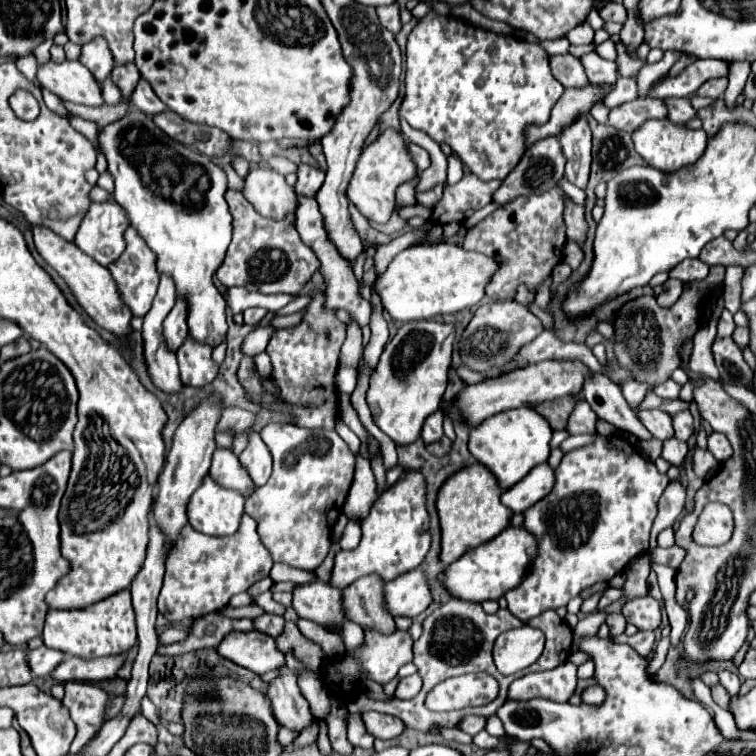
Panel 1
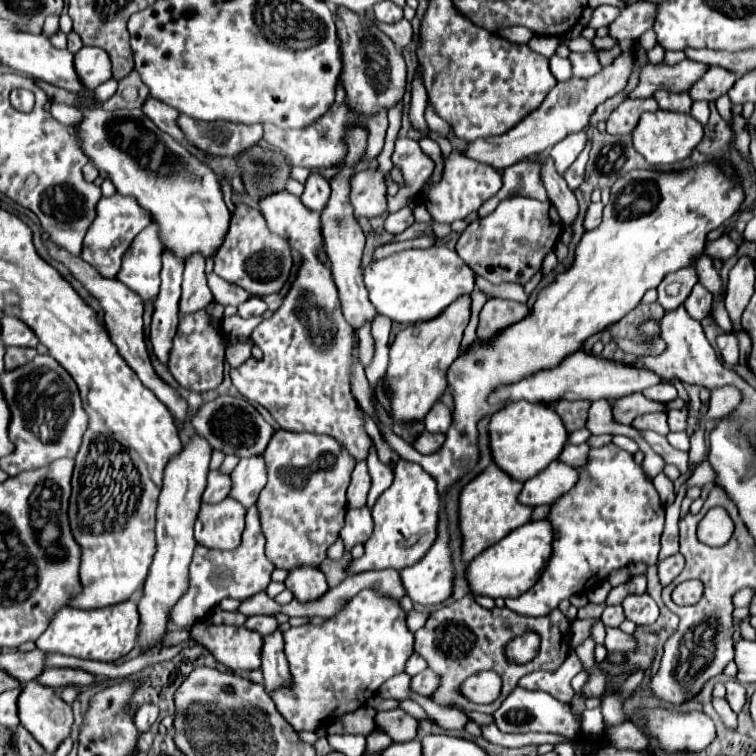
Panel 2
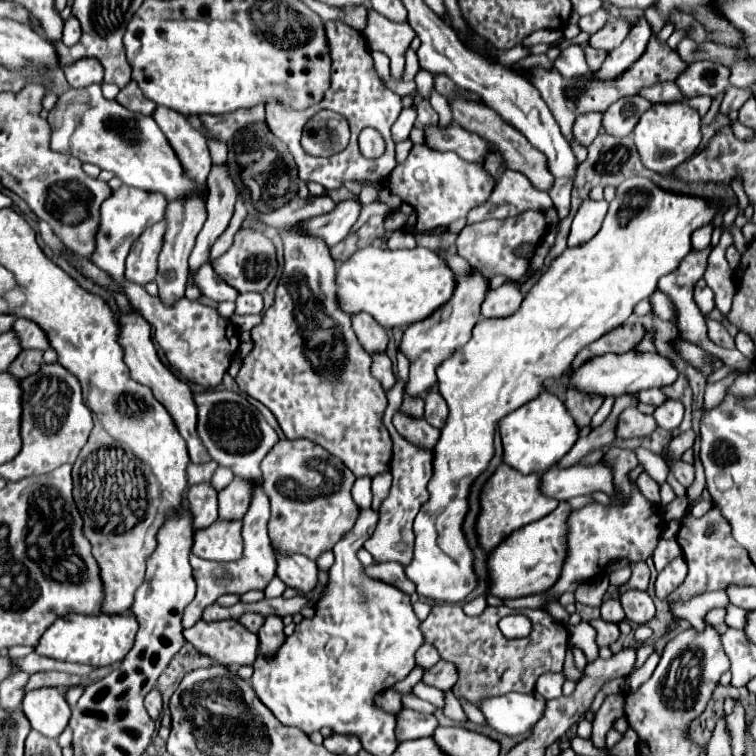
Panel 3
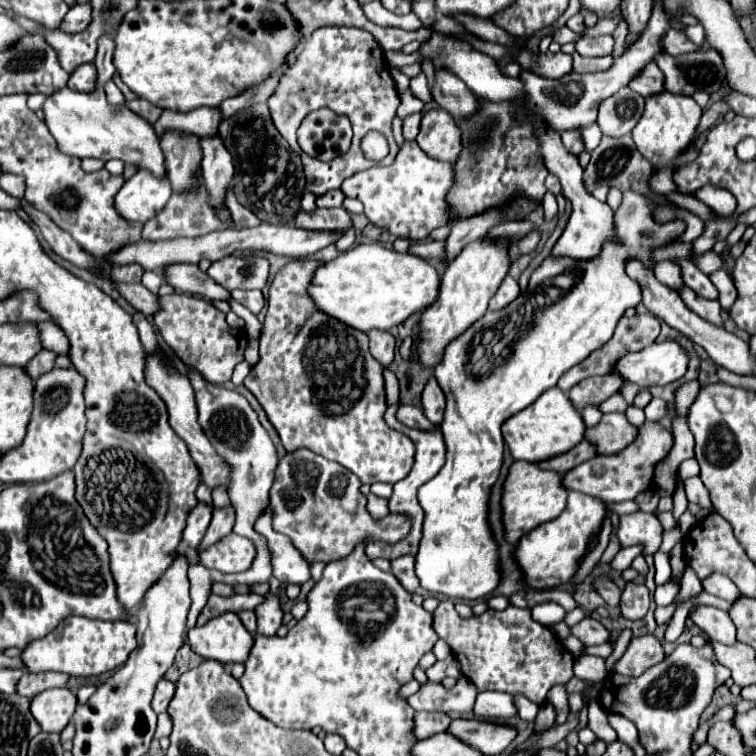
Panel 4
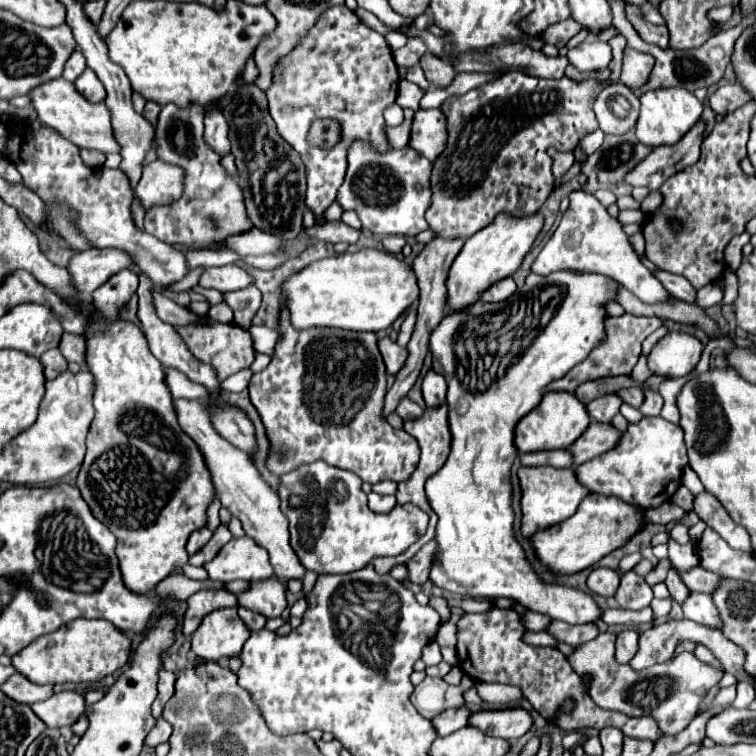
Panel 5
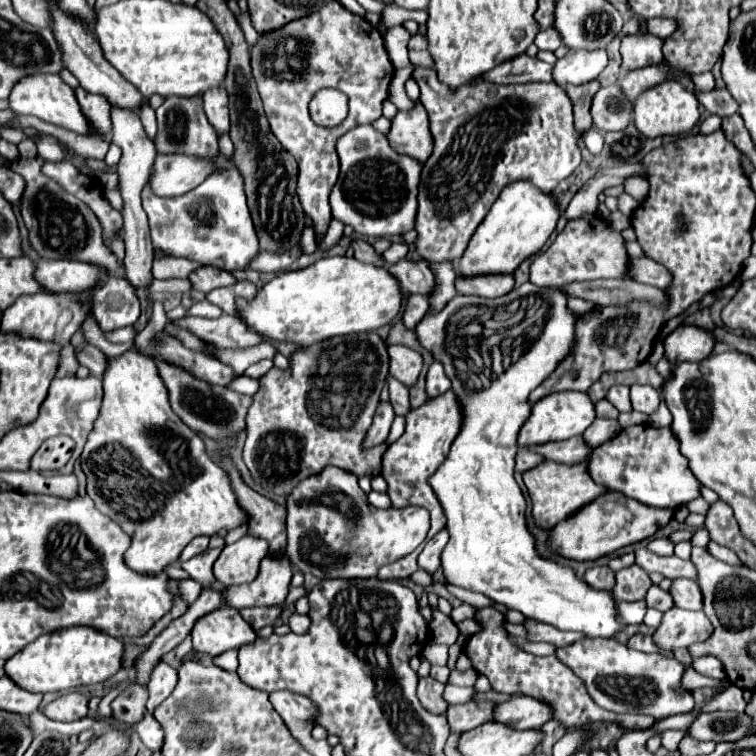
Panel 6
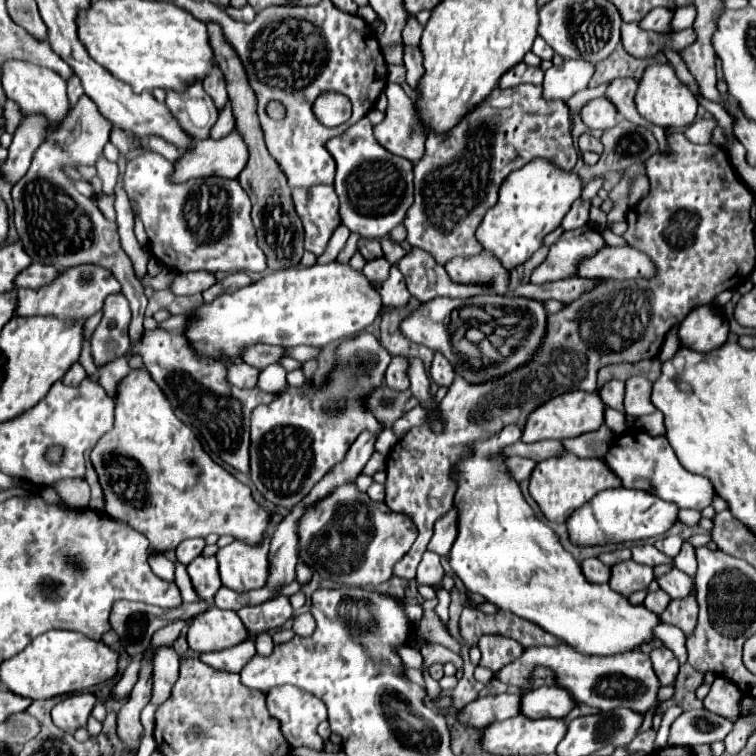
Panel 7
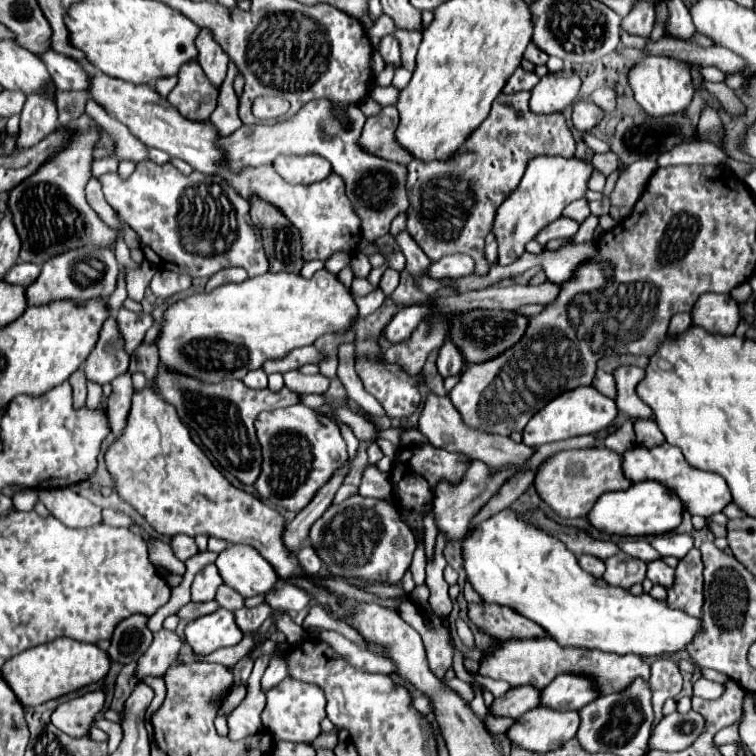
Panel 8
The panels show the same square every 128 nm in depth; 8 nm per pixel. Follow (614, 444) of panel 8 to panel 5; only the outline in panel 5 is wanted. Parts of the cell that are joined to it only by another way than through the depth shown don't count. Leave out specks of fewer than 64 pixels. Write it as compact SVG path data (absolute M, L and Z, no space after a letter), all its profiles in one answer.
M608 394L608 396L592 400L586 408L588 408L588 414L592 420L598 420L598 422L608 420L610 422L614 418L614 414L618 414L620 404L622 404L622 398L618 394Z

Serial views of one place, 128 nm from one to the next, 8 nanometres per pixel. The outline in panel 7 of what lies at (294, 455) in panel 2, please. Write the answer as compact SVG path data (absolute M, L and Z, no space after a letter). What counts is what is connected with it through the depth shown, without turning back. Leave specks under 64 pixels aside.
M354 482L338 486L326 498L306 508L298 520L298 556L304 564L318 570L322 580L344 586L378 586L392 576L394 564L406 556L418 536L410 516L392 512L386 504L372 502Z

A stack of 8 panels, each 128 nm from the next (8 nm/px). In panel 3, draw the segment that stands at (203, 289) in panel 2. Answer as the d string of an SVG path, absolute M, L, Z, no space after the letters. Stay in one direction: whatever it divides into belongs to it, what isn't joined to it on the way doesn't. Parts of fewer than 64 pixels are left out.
M212 166L208 180L210 184L210 198L206 202L206 210L208 210L208 218L196 238L196 246L190 254L190 276L188 276L188 284L186 284L186 298L188 300L200 300L202 292L196 286L192 274L208 262L210 258L210 248L216 242L216 238L226 230L232 212L234 212L234 202L238 198L238 190L232 184L228 172L224 166Z

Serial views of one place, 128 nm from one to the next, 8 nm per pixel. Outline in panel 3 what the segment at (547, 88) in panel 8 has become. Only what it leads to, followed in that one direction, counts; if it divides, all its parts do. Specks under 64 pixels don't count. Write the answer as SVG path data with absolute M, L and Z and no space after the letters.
M612 18L608 20L608 24L598 30L596 34L590 36L590 46L592 48L602 48L602 50L614 50L616 46L622 44L622 40L628 36L630 28L634 26L634 22L626 20L626 18Z

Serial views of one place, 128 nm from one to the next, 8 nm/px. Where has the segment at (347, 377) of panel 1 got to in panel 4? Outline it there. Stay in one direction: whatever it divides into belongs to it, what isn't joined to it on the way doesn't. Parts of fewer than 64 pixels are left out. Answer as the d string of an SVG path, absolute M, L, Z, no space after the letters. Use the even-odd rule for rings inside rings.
M626 190L620 208L614 212L614 232L618 240L606 242L600 254L590 260L548 256L532 274L528 290L522 292L510 306L506 306L506 310L486 312L478 322L474 322L474 326L470 326L470 330L466 330L466 334L462 334L462 338L456 338L450 342L450 346L446 346L444 362L434 370L434 376L446 394L446 410L442 422L446 464L430 482L418 490L418 502L424 510L424 526L420 550L416 554L416 576L420 586L428 592L454 600L476 600L490 594L498 586L498 546L490 534L486 516L490 486L500 474L504 452L500 426L506 418L530 406L542 392L554 388L566 370L608 342L626 308L638 306L642 302L642 286L638 280L626 274L626 262L634 258L646 268L654 268L654 250L674 244L676 238L680 238L686 230L682 220L672 220L666 224L656 222L656 208L658 204L648 196ZM556 280L560 280L564 286L558 286Z

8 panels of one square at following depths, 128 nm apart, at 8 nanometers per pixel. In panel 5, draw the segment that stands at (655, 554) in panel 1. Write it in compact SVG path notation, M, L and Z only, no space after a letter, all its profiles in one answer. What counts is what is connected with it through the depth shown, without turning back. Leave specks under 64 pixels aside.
M654 598L652 600L652 610L654 610L654 616L656 620L662 620L668 612L670 612L670 606L672 606L672 598Z

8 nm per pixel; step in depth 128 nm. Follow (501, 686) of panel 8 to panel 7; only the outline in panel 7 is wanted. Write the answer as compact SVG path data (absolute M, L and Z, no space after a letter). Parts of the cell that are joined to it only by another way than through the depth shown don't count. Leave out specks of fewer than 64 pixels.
M426 642L426 644L420 648L420 654L422 654L422 658L424 658L424 668L426 668L426 670L428 670L434 662L440 662L440 664L444 664L444 662L454 662L456 668L462 668L460 656L454 654L454 652L450 652L448 648L444 648L444 646L440 646L440 644Z

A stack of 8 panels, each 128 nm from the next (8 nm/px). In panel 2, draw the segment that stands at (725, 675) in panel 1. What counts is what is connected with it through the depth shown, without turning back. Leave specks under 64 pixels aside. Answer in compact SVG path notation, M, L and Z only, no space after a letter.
M730 678L724 686L726 686L726 700L728 700L730 708L734 712L740 712L740 708L746 702L746 690L744 690L744 686L738 680L734 680L734 678Z

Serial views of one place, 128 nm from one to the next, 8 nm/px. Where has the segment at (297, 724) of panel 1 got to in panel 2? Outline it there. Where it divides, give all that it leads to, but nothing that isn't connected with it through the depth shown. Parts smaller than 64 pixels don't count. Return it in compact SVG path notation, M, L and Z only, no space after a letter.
M276 630L274 634L264 638L264 648L262 648L262 672L264 672L264 688L268 692L286 688L290 678L290 666L286 662L284 650L282 650L282 634Z

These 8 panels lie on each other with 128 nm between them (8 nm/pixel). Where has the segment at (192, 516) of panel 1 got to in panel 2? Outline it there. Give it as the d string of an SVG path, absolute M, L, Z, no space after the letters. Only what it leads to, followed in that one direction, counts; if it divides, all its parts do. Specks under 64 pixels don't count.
M226 498L218 504L202 502L196 518L196 542L210 550L232 550L240 542L244 514L246 508L234 498Z

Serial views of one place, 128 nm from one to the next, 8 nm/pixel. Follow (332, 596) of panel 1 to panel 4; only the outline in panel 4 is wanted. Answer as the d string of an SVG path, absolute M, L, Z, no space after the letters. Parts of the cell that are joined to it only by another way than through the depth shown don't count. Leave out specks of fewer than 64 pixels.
M270 508L256 522L256 530L266 536L270 552L272 552L272 568L274 576L284 584L304 584L310 580L310 562L294 548L290 538L272 530L270 524Z

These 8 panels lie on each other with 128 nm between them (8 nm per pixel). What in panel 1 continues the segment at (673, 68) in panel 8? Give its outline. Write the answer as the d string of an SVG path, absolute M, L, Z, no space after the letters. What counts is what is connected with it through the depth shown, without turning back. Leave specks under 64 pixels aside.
M646 120L646 124L642 124L634 134L632 134L636 152L644 158L644 162L652 168L658 168L660 172L672 174L678 172L680 168L692 166L700 160L700 156L706 150L706 132L700 130L690 130L686 126L678 126L672 124L670 120Z

